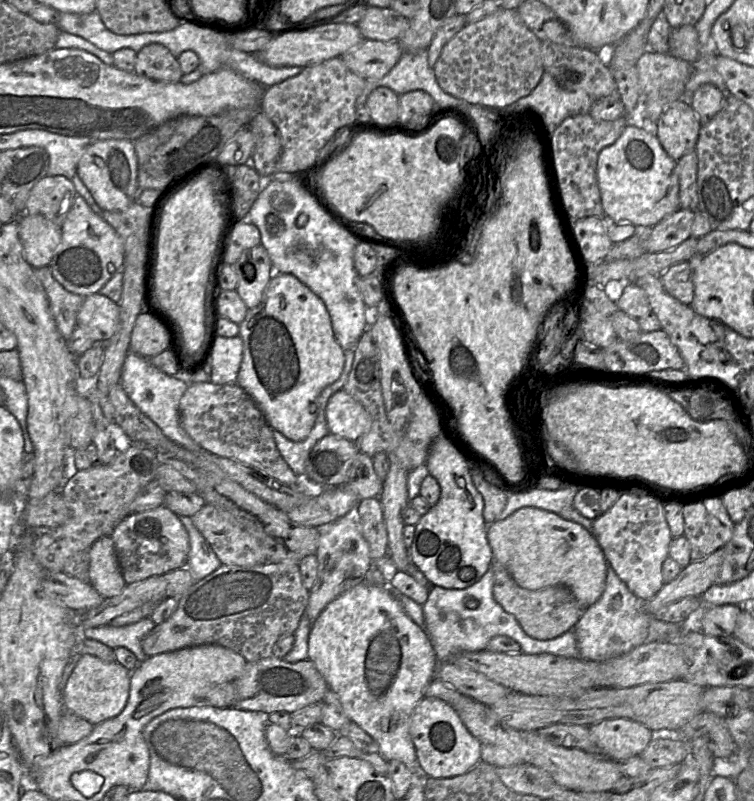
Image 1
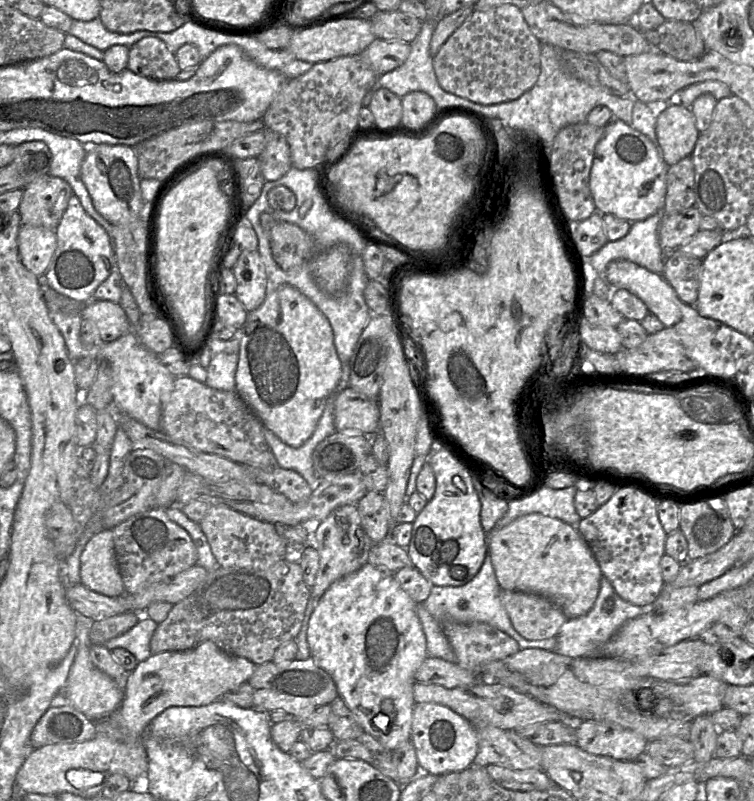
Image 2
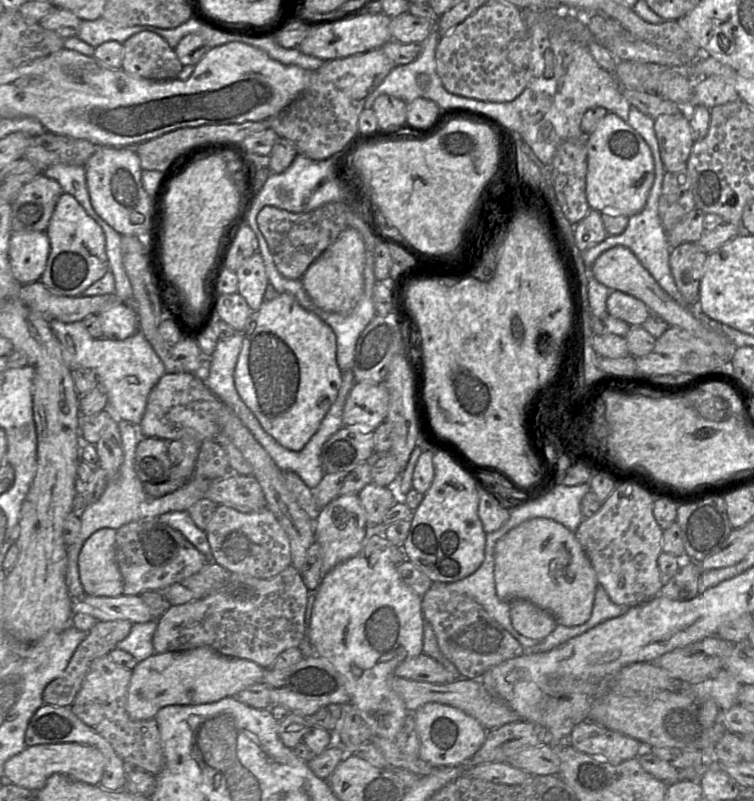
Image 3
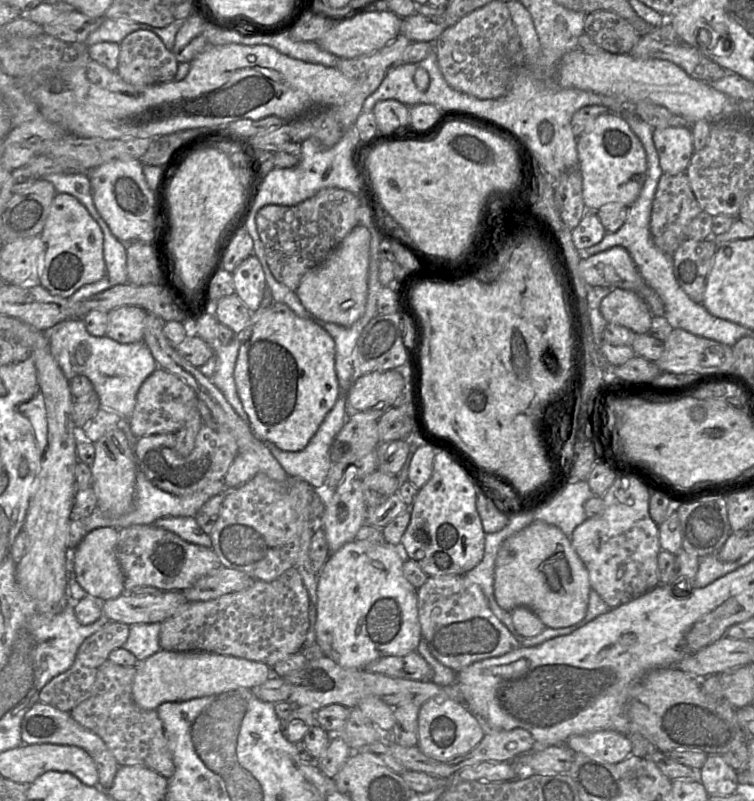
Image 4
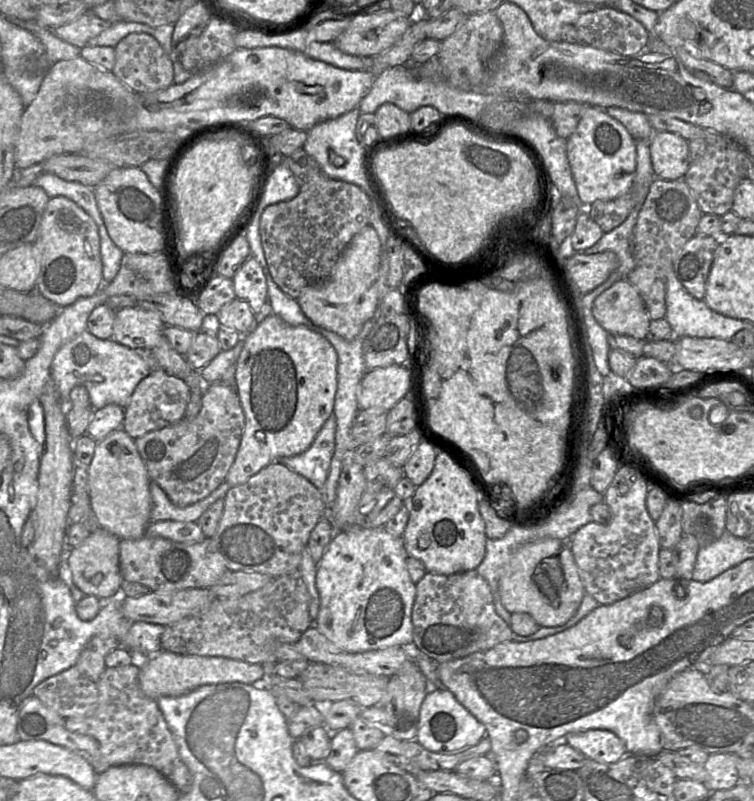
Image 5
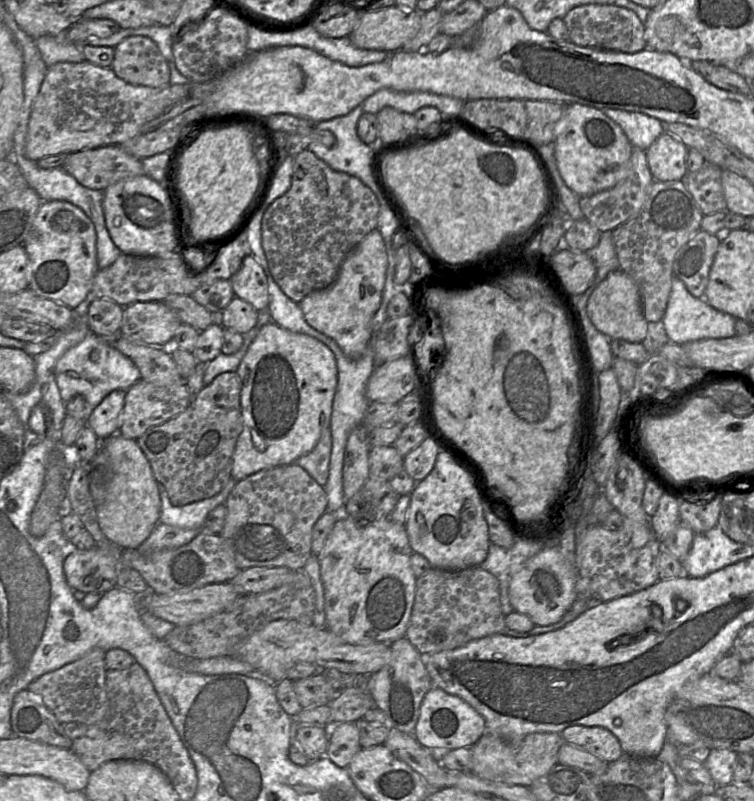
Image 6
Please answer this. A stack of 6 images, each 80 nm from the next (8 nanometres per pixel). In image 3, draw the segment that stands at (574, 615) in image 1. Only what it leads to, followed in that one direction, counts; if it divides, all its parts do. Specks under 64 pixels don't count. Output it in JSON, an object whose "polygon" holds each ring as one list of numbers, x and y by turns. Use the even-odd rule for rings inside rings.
{"polygon":[[516,599,509,606,511,623,524,637,542,640,558,625,551,613,528,600]]}

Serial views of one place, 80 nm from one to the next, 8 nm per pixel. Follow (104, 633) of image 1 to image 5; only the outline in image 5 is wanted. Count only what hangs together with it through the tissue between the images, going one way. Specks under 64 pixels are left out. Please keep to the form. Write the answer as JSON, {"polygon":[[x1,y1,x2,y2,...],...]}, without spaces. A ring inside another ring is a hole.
{"polygon":[[142,621,133,622,124,640,124,648,131,652,132,664,141,669,151,657,160,651,160,638,165,626]]}

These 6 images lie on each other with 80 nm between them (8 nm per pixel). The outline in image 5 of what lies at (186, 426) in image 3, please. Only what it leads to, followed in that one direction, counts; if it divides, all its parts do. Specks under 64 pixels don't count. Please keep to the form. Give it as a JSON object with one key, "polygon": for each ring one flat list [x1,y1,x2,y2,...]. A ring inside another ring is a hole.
{"polygon":[[159,367,135,388,128,406,124,409,122,429,133,439,137,439,149,432,173,425,185,417,189,399,190,389,186,382]]}

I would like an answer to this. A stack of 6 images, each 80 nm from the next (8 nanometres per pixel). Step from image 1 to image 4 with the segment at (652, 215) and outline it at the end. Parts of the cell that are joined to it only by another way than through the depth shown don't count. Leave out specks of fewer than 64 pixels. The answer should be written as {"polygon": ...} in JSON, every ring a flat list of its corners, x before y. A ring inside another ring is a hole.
{"polygon":[[608,111,589,122,577,137,577,153,582,197,588,210,599,210,608,203,631,205,638,198,646,180,646,153,621,115]]}

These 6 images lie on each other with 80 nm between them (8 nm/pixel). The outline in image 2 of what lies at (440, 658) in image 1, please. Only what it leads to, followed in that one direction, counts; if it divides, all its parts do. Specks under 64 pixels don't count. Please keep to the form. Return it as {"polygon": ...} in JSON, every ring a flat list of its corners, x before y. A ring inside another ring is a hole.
{"polygon":[[487,552,479,572,472,580,462,586,433,586,428,598,422,603,429,614,443,627,443,623,471,624,475,622,487,623,517,641,521,649,539,648,553,651,556,648,556,637,544,640,529,640,521,636,513,627,507,611,500,601,500,587]]}

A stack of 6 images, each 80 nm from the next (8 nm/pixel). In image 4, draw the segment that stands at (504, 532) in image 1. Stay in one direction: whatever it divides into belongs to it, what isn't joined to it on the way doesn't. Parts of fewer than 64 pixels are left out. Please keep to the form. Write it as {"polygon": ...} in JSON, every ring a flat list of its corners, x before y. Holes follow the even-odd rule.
{"polygon":[[534,522,508,537,499,548,494,566,494,596,496,598,497,604,509,612,517,607,524,606,531,609,540,618,546,627,564,628,574,625,584,618,588,607,589,593,591,589,592,588,587,568,572,546,570,537,565,535,561,529,554,525,545,522]]}

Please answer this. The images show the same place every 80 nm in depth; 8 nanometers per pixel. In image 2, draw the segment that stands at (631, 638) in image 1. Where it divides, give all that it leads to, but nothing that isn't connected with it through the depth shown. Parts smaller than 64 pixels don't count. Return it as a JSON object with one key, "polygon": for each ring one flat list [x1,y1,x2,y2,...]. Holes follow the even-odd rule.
{"polygon":[[607,578,601,579,600,589,593,607,584,615,567,619,556,635,555,652,569,657,602,657,602,646,607,643,628,620,648,611,622,599]]}

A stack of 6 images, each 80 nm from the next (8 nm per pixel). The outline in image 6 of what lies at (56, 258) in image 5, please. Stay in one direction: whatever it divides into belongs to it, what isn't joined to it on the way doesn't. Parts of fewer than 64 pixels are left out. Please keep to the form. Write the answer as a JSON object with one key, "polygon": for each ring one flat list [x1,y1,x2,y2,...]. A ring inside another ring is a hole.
{"polygon":[[60,200,42,202,23,247,28,255,29,290,70,309,86,299,99,267,95,227,79,207]]}

